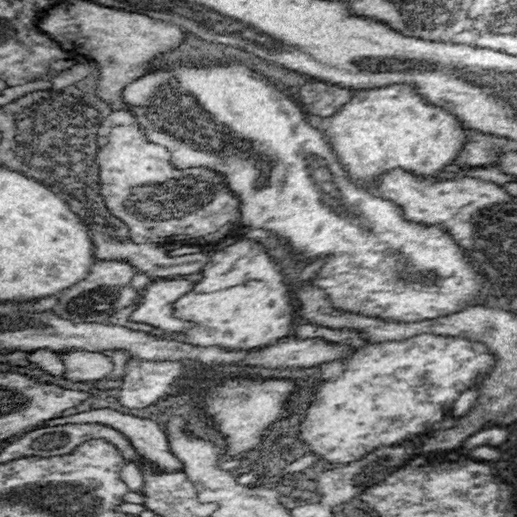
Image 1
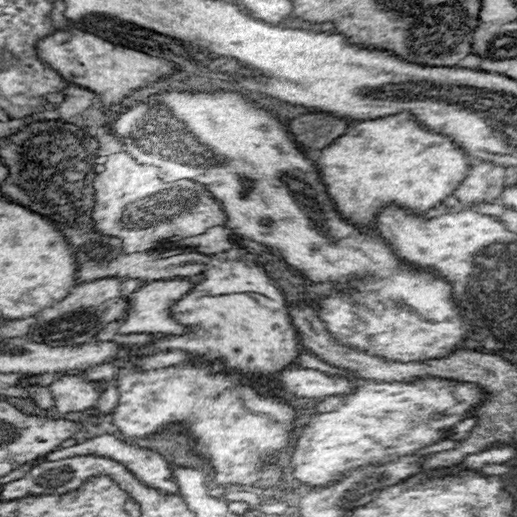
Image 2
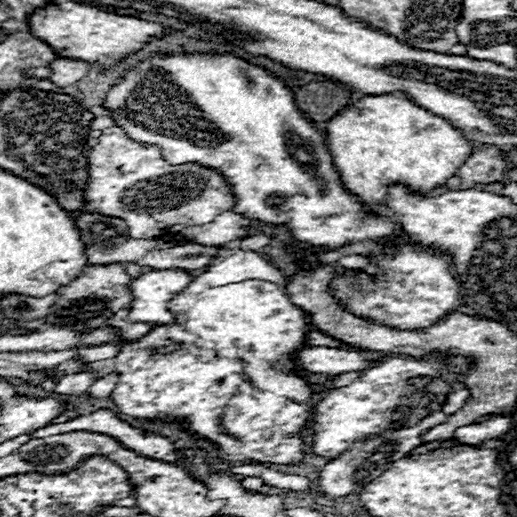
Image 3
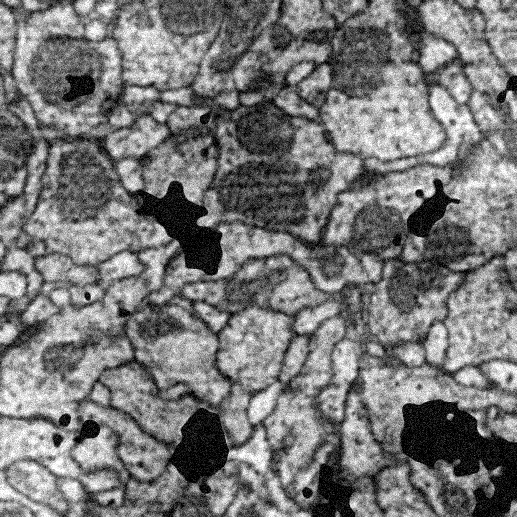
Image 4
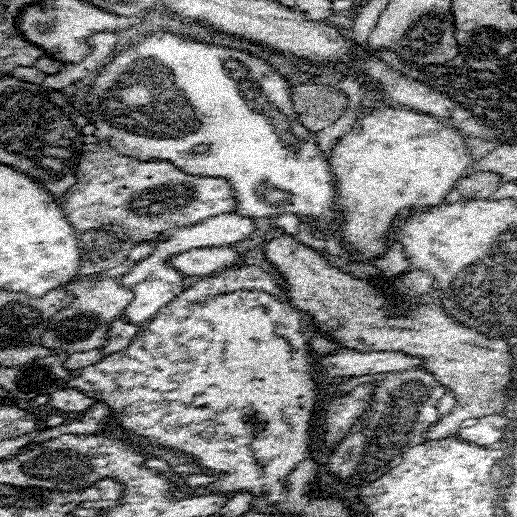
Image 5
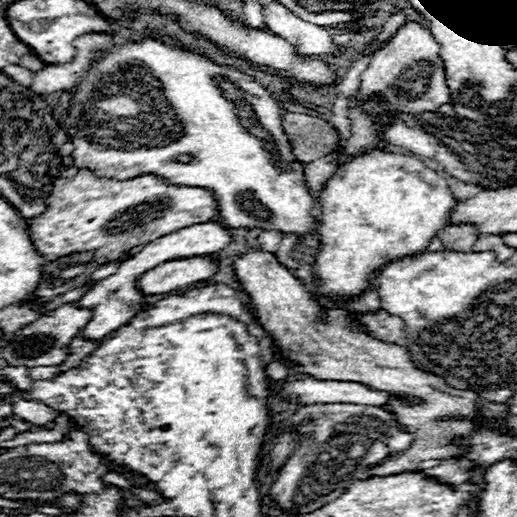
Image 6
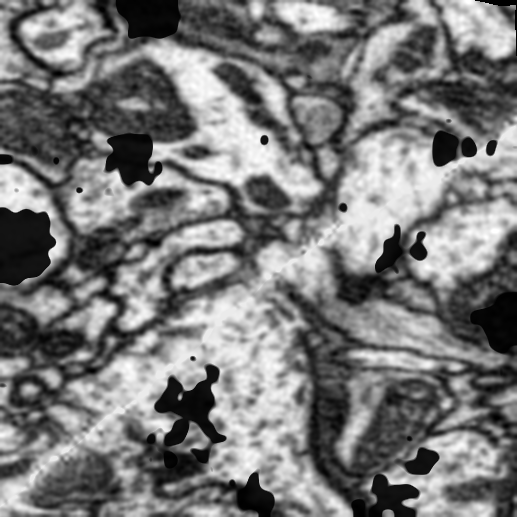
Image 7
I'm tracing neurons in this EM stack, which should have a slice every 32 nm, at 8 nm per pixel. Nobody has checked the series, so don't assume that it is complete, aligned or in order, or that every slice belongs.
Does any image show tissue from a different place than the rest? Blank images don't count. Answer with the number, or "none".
4

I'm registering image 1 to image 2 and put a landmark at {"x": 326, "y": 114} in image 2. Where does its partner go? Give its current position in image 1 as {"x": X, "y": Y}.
{"x": 330, "y": 84}

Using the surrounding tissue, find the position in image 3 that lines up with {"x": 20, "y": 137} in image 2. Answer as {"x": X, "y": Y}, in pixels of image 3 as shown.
{"x": 10, "y": 108}

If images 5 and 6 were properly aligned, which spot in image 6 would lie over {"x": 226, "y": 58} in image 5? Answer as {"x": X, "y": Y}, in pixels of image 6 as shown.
{"x": 220, "y": 77}

